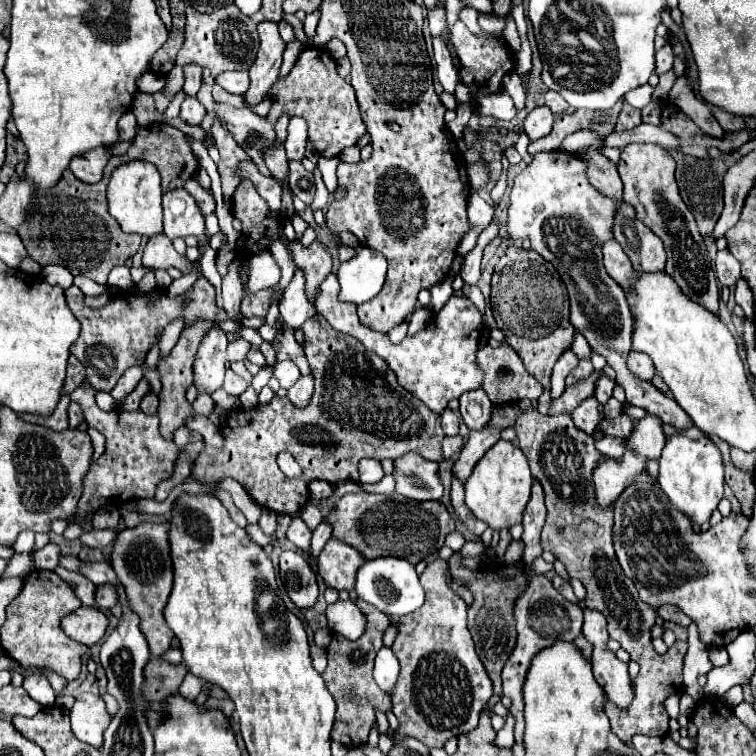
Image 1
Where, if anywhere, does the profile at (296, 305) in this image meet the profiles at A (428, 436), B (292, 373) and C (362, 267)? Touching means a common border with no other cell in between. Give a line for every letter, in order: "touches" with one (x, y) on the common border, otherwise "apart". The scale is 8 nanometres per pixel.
A: touches (308, 319)
B: apart
C: apart

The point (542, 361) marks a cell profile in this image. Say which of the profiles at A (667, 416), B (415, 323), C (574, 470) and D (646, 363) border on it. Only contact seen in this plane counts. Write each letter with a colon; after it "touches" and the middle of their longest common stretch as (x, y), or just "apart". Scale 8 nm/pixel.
A: touches (562, 283)
B: apart
C: touches (540, 412)
D: apart

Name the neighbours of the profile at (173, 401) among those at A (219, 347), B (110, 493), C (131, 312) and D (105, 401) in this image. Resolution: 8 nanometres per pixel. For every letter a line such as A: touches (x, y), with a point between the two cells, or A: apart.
A: touches (196, 352)
B: touches (159, 429)
C: touches (199, 319)
D: apart

